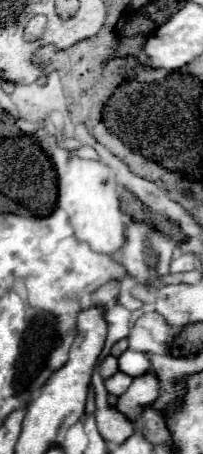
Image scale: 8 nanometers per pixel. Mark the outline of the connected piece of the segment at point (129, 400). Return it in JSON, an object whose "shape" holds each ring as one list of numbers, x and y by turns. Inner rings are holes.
{"shape":[[154,373,136,377,128,391,118,397,116,409,122,411,130,421,136,421,136,417,142,413,144,407,154,405,158,397,158,379]]}

